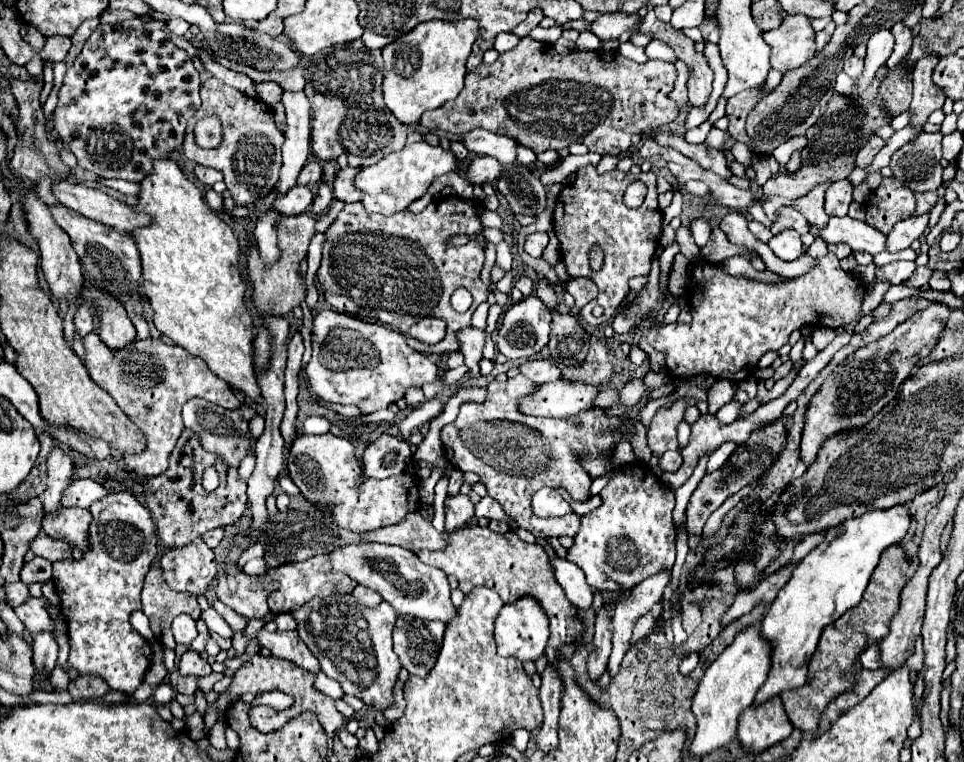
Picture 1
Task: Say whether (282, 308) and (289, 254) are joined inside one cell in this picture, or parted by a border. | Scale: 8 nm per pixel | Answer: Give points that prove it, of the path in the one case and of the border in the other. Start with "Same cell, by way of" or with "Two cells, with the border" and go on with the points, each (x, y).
Same cell, by way of (285, 281)

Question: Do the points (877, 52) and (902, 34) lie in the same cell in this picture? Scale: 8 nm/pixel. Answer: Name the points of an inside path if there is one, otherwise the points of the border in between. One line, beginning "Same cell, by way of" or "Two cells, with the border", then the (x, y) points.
Two cells, with the border (886, 65), (886, 60), (890, 57), (895, 46), (895, 38), (890, 29)

